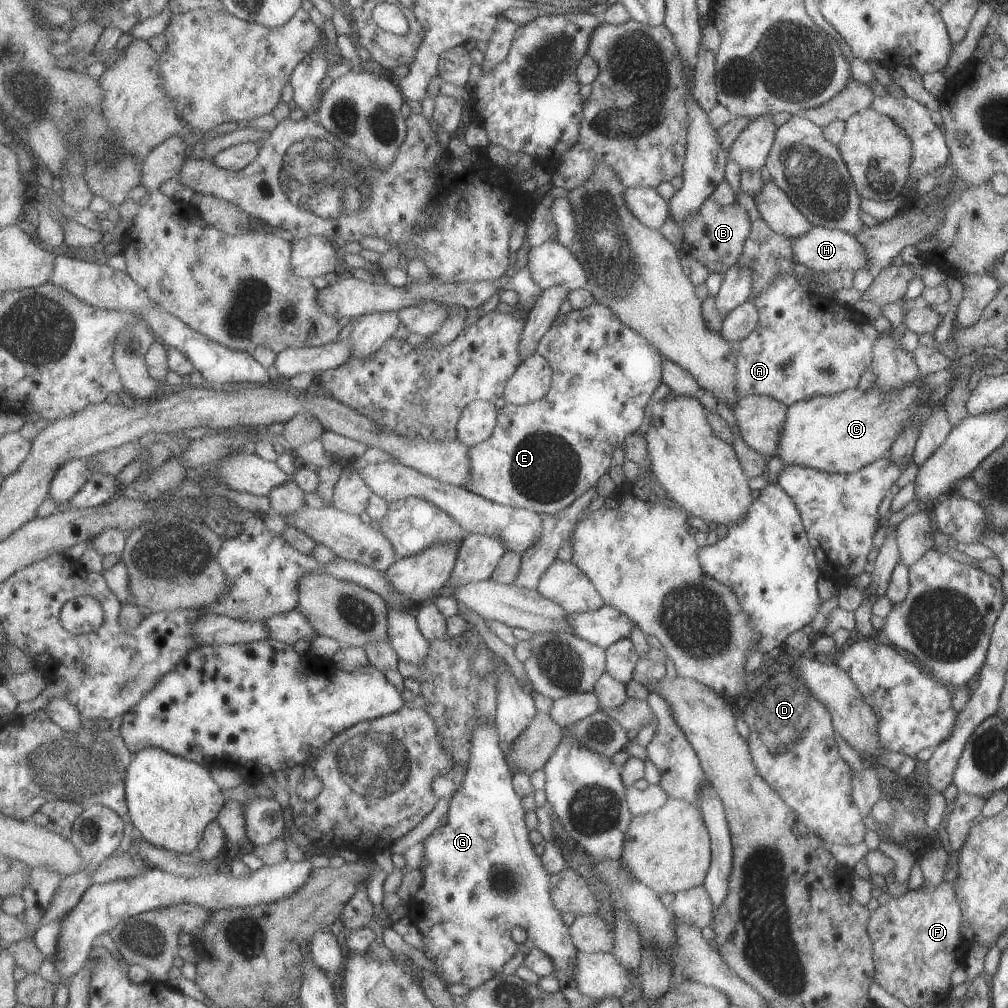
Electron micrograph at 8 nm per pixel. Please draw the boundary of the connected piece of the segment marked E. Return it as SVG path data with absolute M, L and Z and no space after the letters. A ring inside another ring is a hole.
M600 303L560 315L539 343L538 352L553 365L552 390L536 403L508 404L500 409L494 436L470 450L472 482L466 488L506 506L553 515L566 510L594 488L592 484L596 484L612 464L612 450L624 444L628 436L643 424L646 406L652 403L650 398L656 386L663 382L662 355L645 336L622 324L613 309Z

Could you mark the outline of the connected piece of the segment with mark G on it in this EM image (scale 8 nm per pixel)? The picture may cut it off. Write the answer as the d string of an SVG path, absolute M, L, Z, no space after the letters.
M478 724L478 732L474 732L473 744L473 759L470 761L469 772L467 774L466 782L462 784L458 794L453 798L449 812L447 814L449 822L446 825L440 825L433 833L423 842L425 845L425 856L423 857L419 869L424 875L424 883L417 892L416 896L412 897L412 915L411 917L417 920L432 920L432 922L417 922L418 926L423 932L423 941L426 942L426 957L428 957L434 964L436 964L436 973L440 975L449 984L465 984L471 990L478 989L484 986L486 982L490 982L496 978L496 974L502 972L504 966L520 952L521 944L516 943L512 938L512 929L515 926L523 926L529 932L531 943L533 946L541 948L554 960L554 964L558 967L558 971L572 977L573 982L578 978L578 952L580 952L577 944L574 942L573 929L568 926L562 918L562 912L556 908L554 898L552 898L553 888L553 874L546 870L542 856L536 852L536 845L532 842L530 834L530 826L526 822L526 808L524 808L524 800L522 796L516 792L514 786L513 768L507 759L505 749L502 748L501 728L496 724Z

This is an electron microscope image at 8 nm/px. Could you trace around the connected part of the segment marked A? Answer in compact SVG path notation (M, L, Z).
M794 273L782 274L778 278L772 280L770 288L766 288L766 292L758 294L758 296L751 296L750 300L754 301L754 306L758 309L760 320L758 326L744 339L738 342L740 350L737 354L736 361L736 392L740 395L764 395L782 402L786 406L790 406L798 401L805 401L814 396L830 396L844 392L845 390L856 388L859 386L859 380L861 379L862 373L866 372L868 368L871 368L871 362L873 359L873 348L880 332L868 324L866 318L855 311L853 307L845 304L840 304L835 298L820 295L814 291L804 290L802 284L796 278Z

